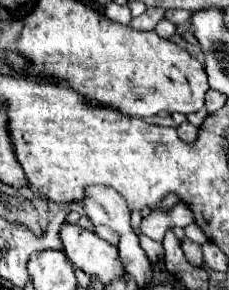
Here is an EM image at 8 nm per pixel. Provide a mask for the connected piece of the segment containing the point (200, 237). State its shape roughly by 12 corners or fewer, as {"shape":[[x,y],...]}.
{"shape":[[195,224],[185,228],[185,236],[197,244],[205,244],[207,236]]}

